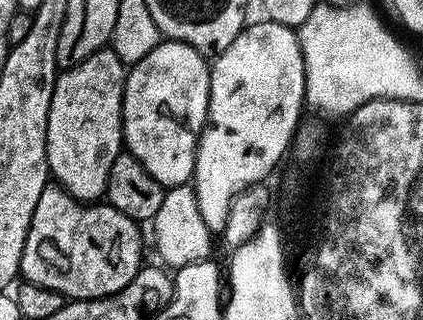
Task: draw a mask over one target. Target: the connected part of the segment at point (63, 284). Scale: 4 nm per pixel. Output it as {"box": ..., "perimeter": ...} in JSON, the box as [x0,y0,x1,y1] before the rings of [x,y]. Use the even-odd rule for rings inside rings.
{"box":[20,186,143,300],"perimeter":[[[47,186],[24,241],[20,275],[34,287],[60,293],[67,300],[99,299],[116,293],[143,266],[139,224],[109,205],[85,205],[57,186]]]}

